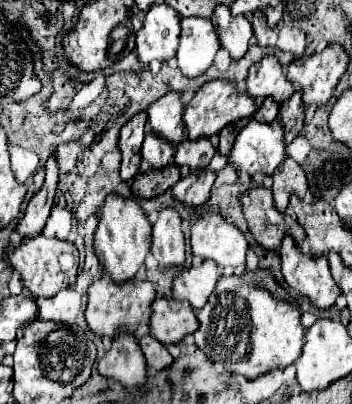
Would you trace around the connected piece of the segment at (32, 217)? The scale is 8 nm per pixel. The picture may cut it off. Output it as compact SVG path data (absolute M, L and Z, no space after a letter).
M51 154L49 160L45 162L45 182L43 186L37 190L37 194L29 200L23 218L17 224L17 232L21 236L29 236L29 234L41 234L49 212L53 208L53 198L55 198L55 190L57 190L57 182L59 182L59 168L57 168L57 160Z

